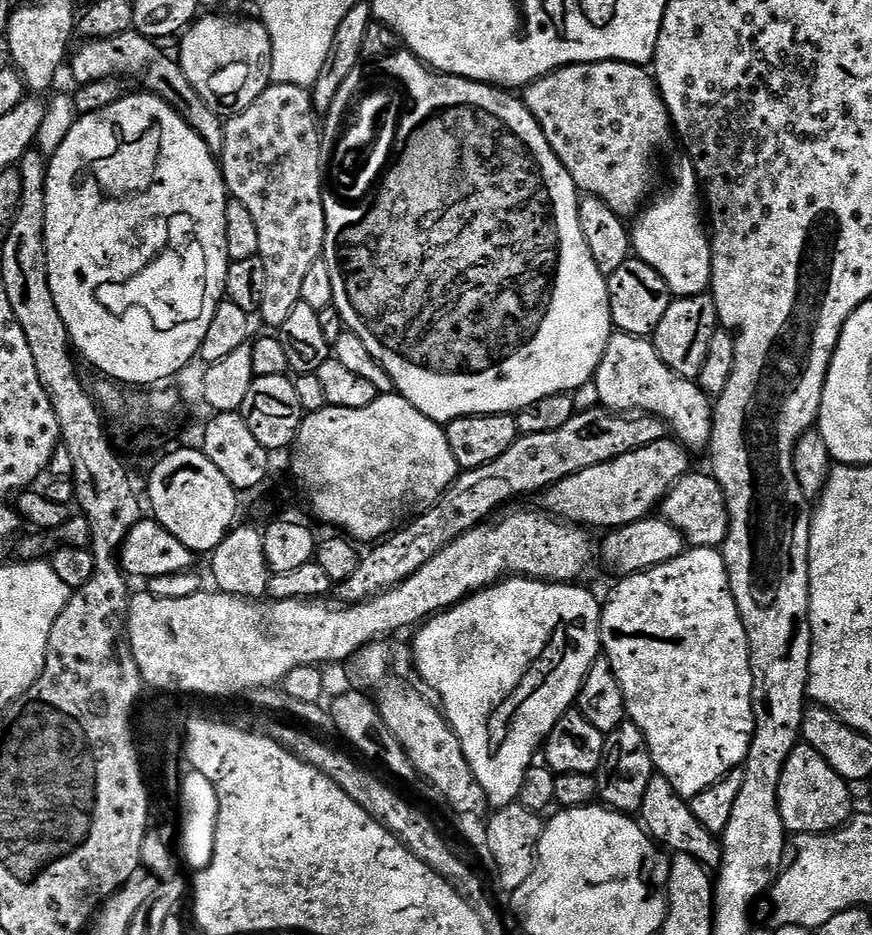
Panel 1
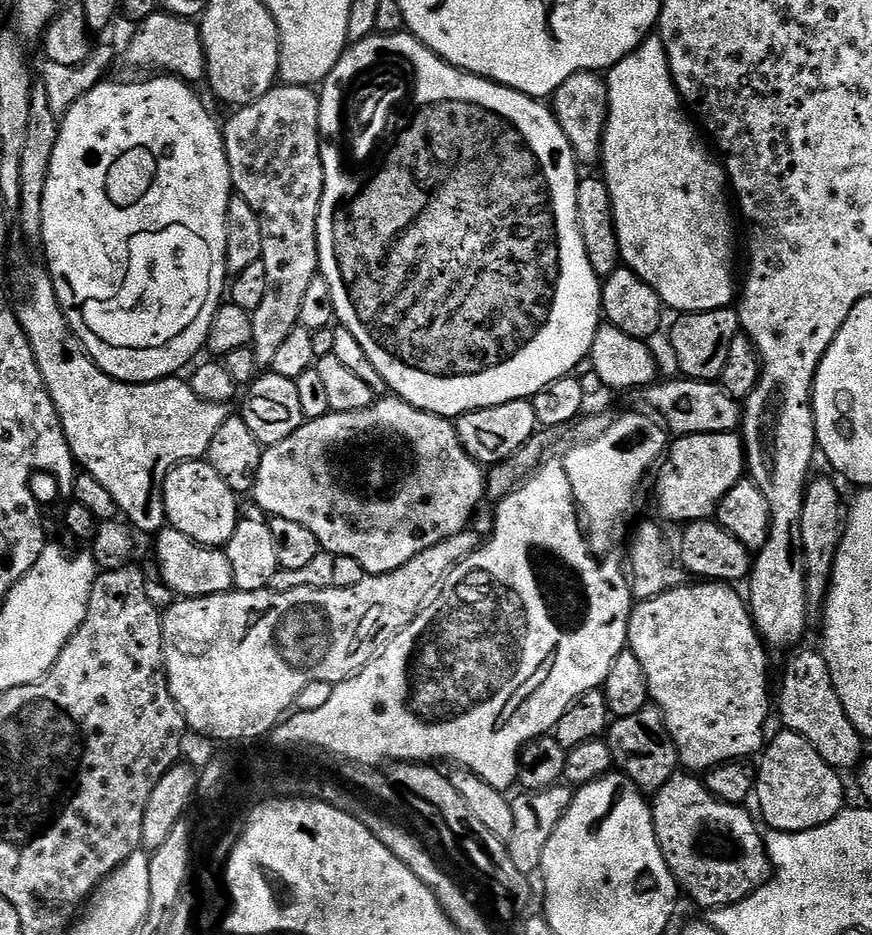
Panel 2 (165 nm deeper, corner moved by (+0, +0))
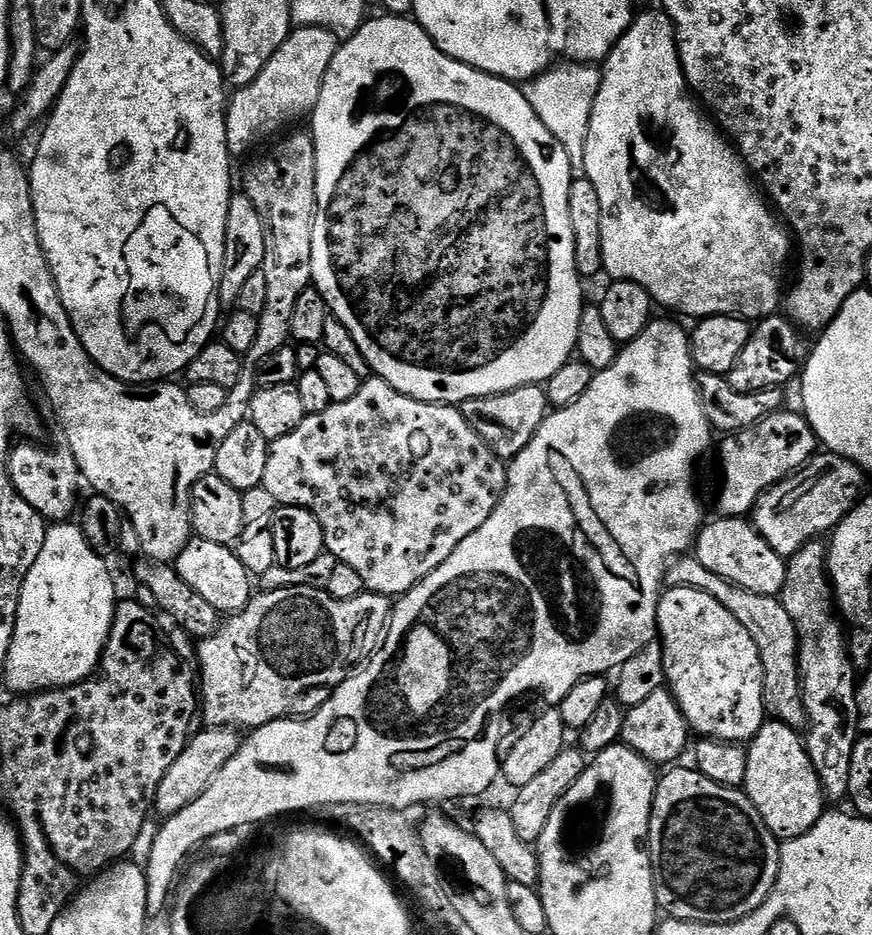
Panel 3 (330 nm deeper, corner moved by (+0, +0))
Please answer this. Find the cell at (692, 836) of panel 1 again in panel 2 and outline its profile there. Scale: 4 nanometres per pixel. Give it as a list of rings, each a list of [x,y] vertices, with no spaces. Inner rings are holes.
[[[699,775],[670,777],[666,786],[651,797],[650,807],[658,846],[674,874],[679,891],[683,895],[685,892],[703,910],[737,904],[755,892],[769,875],[768,850],[757,817],[752,817],[747,807],[724,804],[714,798]]]

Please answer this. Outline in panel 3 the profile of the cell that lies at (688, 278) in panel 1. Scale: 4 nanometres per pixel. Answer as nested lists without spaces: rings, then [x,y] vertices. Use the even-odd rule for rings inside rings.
[[[663,10],[655,11],[644,12],[641,16],[639,13],[626,30],[626,34],[622,34],[622,38],[613,46],[611,54],[603,61],[600,89],[594,98],[588,137],[584,143],[584,176],[590,182],[594,182],[594,190],[598,190],[598,202],[602,206],[604,272],[612,275],[613,281],[629,280],[642,286],[659,307],[661,304],[664,308],[673,308],[676,312],[685,312],[688,316],[696,316],[695,318],[738,316],[756,322],[773,315],[779,309],[776,308],[779,304],[781,307],[780,283],[784,280],[784,267],[788,264],[788,251],[793,251],[794,240],[789,229],[781,223],[769,201],[762,195],[761,189],[754,183],[748,168],[740,158],[739,151],[729,143],[725,133],[701,111],[697,101],[690,95],[688,82],[684,79],[684,71],[680,65],[676,28]]]

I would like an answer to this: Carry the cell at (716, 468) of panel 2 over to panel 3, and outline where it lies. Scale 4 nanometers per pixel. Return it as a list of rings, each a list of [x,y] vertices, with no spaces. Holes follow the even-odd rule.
[[[788,411],[772,412],[754,426],[723,437],[720,468],[724,471],[724,481],[720,484],[720,497],[716,500],[721,517],[747,517],[767,488],[791,476],[817,455],[818,441],[808,420],[799,411]]]

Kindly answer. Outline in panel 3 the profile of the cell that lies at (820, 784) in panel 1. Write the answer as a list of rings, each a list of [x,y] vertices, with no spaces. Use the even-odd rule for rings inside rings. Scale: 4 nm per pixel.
[[[769,719],[747,745],[747,750],[746,782],[742,791],[750,798],[750,802],[754,802],[754,810],[758,810],[762,822],[766,822],[766,826],[781,842],[806,834],[824,817],[826,797],[824,787],[814,770],[814,762],[810,762],[805,737],[797,729],[786,726],[781,720]]]

